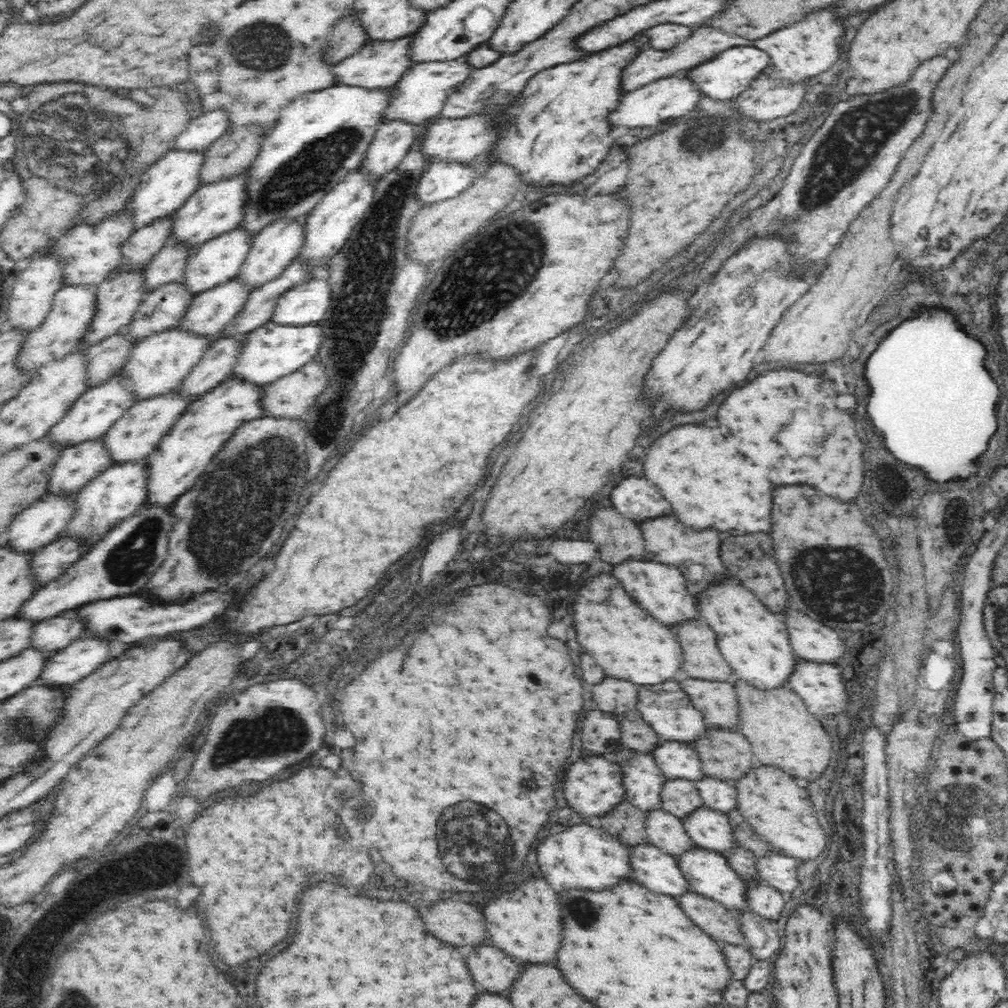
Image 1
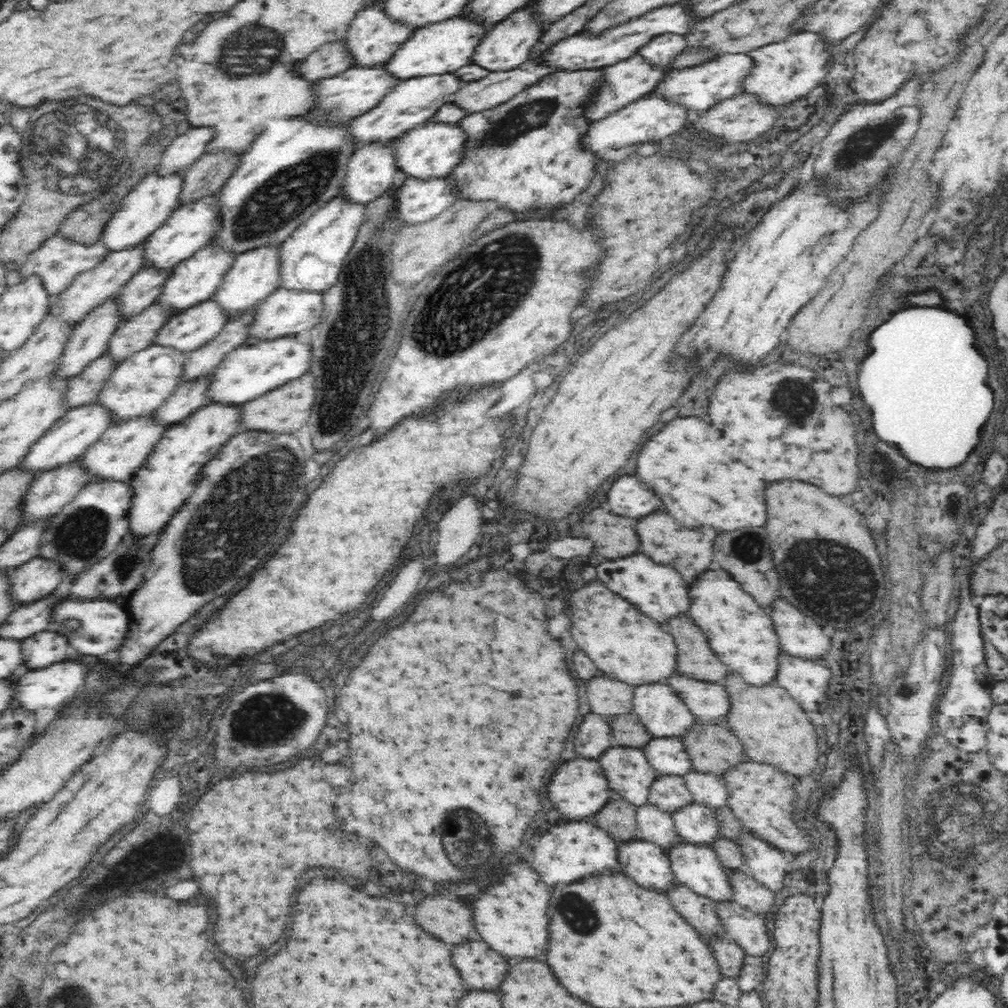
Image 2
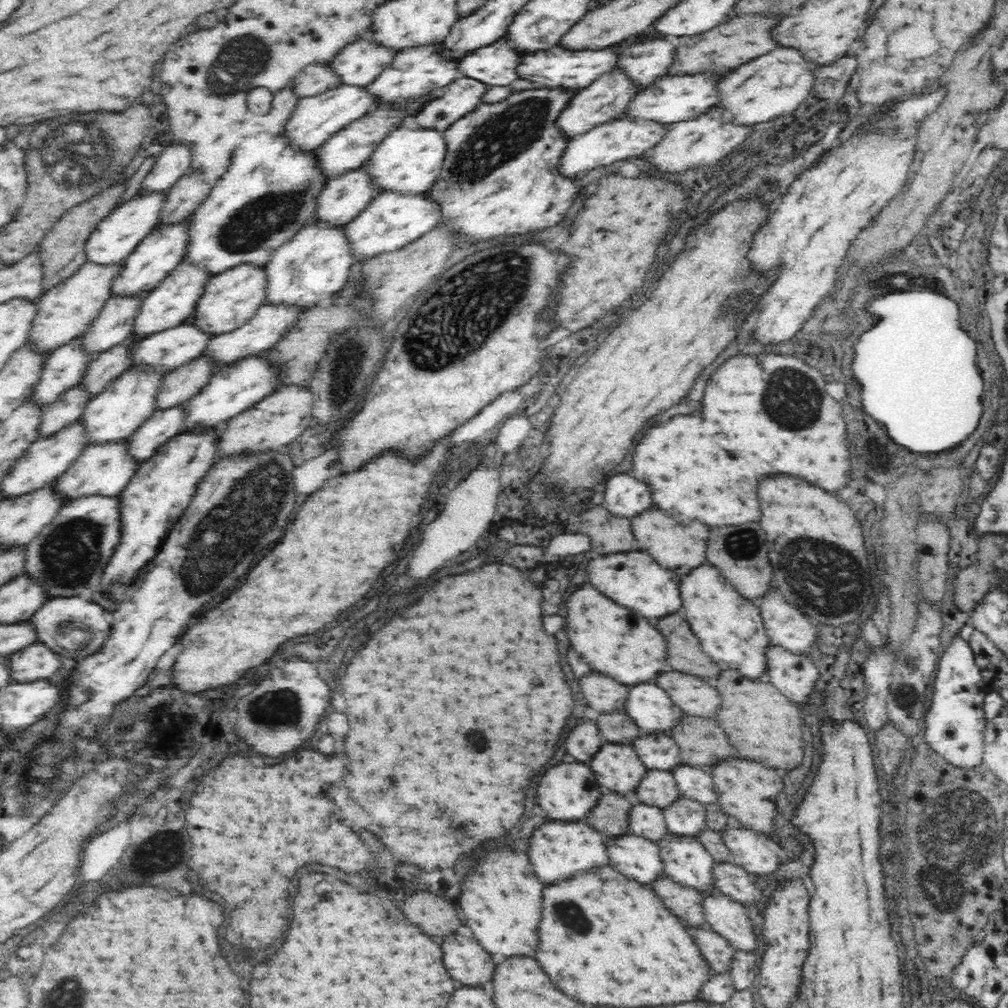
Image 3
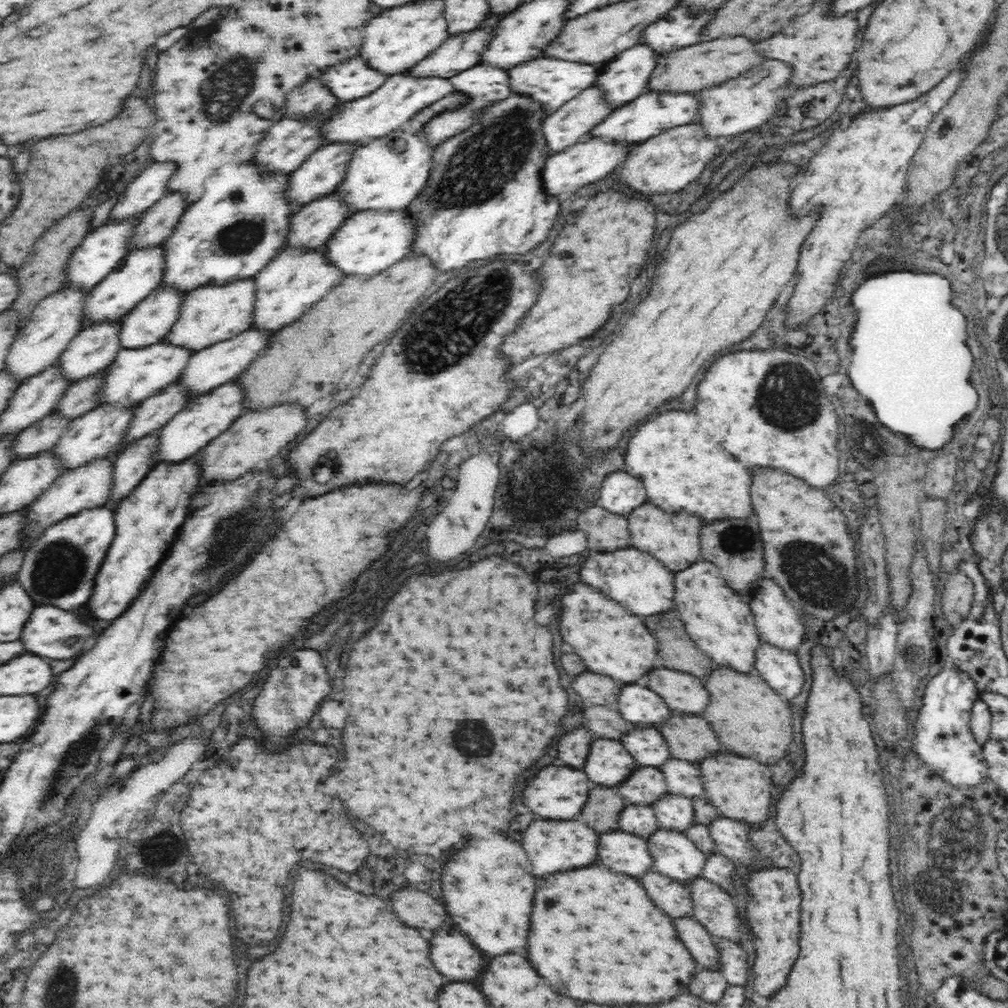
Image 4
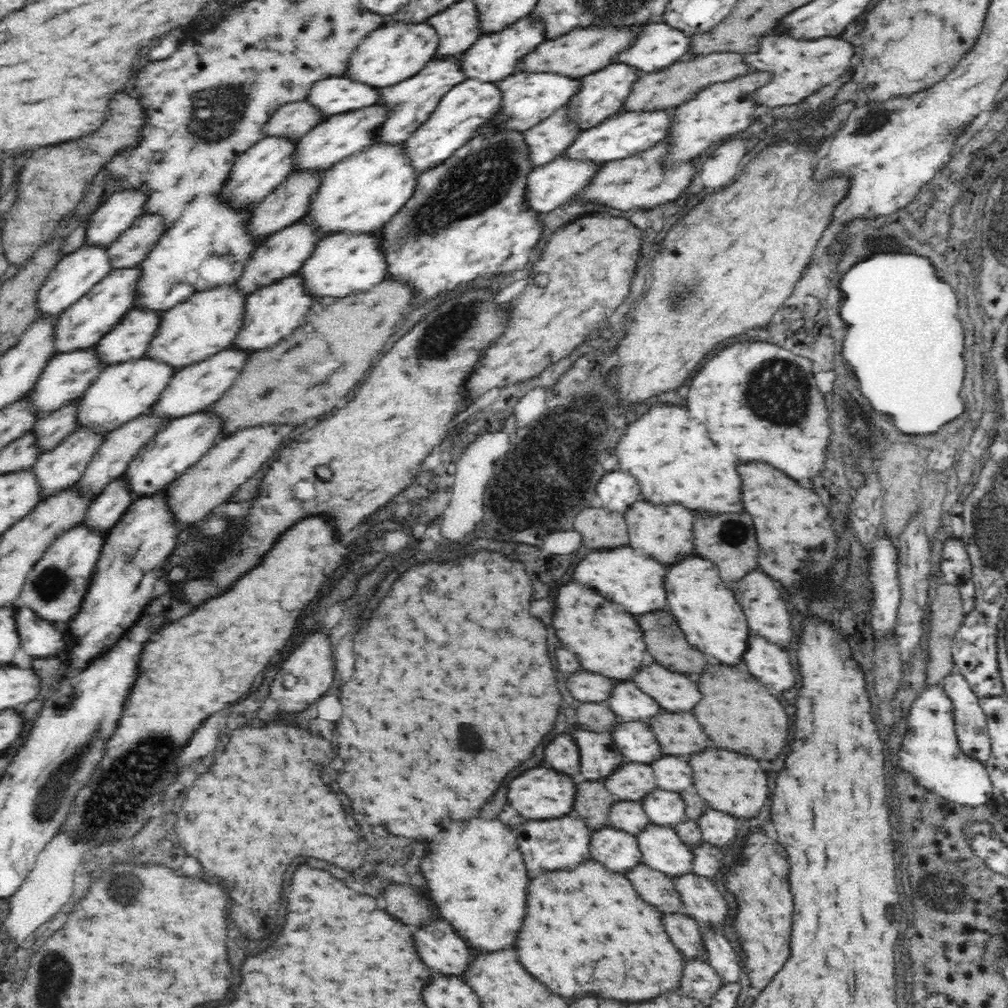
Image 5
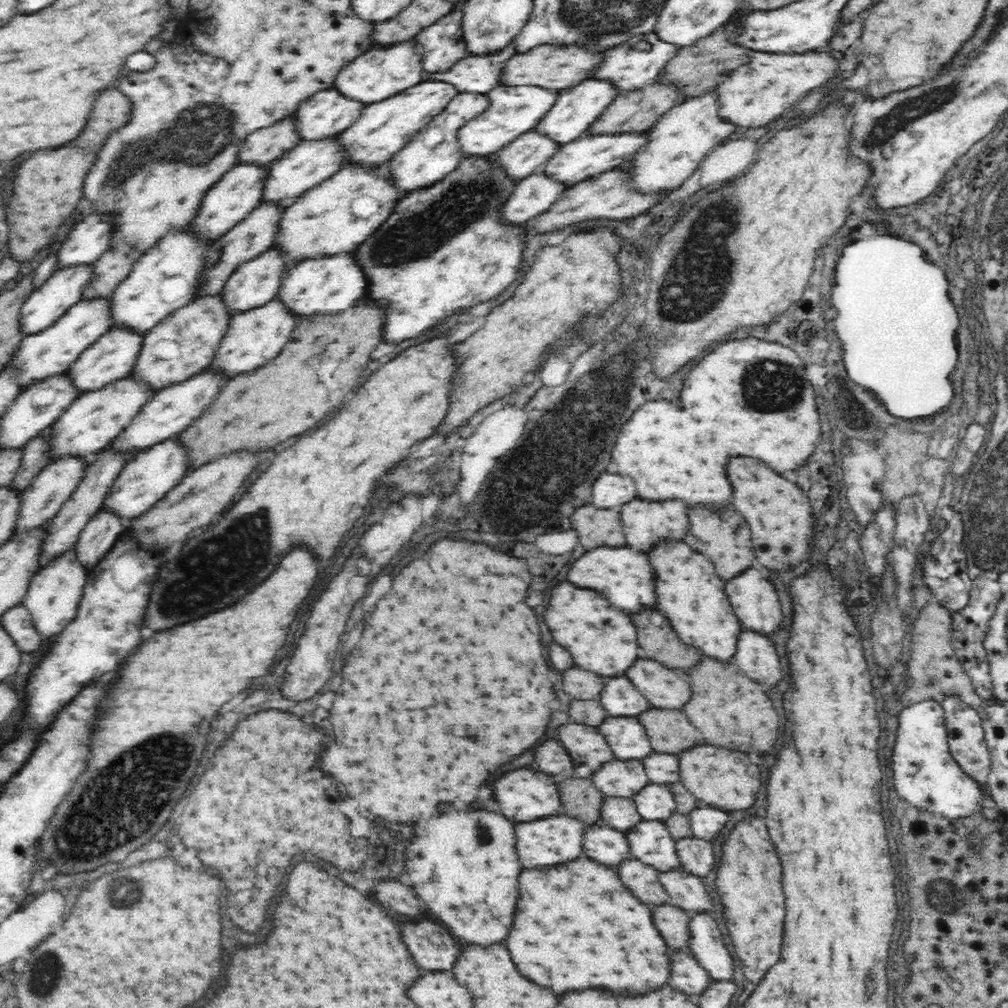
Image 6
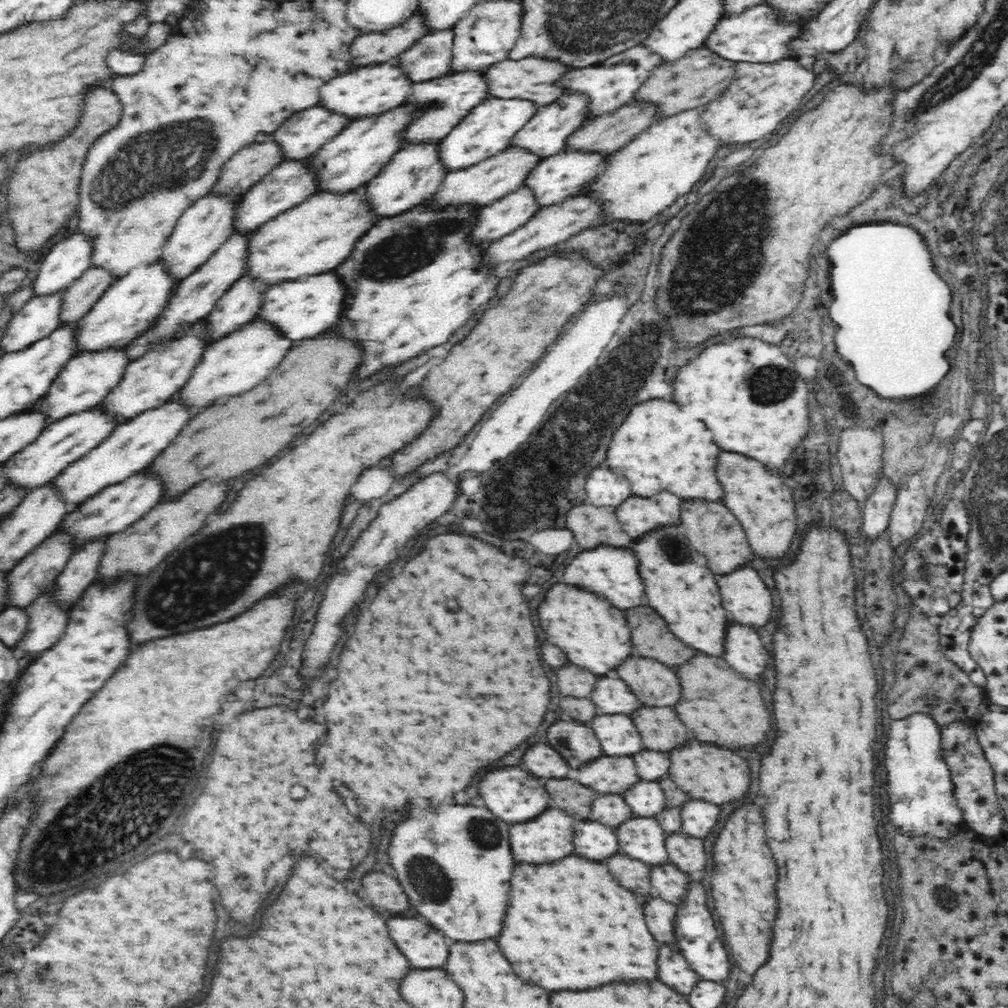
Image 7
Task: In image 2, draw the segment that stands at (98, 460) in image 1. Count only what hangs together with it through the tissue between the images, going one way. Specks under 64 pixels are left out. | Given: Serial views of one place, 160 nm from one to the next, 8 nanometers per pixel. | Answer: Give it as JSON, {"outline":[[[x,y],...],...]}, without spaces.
{"outline":[[[80,459],[38,473],[24,500],[23,522],[57,515],[79,490],[94,481]]]}

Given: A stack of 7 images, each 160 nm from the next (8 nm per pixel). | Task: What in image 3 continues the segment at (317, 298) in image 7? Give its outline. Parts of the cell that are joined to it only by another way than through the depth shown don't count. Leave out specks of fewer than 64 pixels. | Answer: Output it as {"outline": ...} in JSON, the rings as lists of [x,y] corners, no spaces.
{"outline":[[[382,190],[380,195],[373,199],[371,206],[363,210],[354,220],[351,220],[346,225],[346,233],[352,241],[352,254],[355,260],[364,259],[370,260],[378,253],[391,251],[392,249],[400,248],[402,245],[416,240],[431,228],[434,228],[442,220],[442,207],[436,199],[430,197],[430,192],[421,192],[418,194],[403,194],[403,192]]]}

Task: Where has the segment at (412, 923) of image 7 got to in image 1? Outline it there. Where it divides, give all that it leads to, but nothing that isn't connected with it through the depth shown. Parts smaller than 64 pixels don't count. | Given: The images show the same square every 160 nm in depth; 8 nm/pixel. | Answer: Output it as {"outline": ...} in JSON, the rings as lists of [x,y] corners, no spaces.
{"outline":[[[474,948],[466,960],[470,960],[470,972],[474,972],[478,988],[484,988],[488,992],[508,990],[520,974],[516,962],[510,956],[506,956],[506,952],[502,952],[500,948]]]}

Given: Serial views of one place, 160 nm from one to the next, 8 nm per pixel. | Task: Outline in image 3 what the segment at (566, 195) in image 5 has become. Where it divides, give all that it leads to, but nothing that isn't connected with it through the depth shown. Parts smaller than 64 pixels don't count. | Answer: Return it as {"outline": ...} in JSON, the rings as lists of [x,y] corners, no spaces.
{"outline":[[[626,116],[599,124],[590,132],[571,139],[569,145],[566,146],[564,156],[562,156],[560,171],[568,177],[580,176],[588,179],[588,176],[592,176],[592,172],[604,170],[606,166],[624,161],[628,156],[642,155],[645,150],[660,145],[668,133],[668,128],[670,128],[670,123],[652,119],[630,119]]]}

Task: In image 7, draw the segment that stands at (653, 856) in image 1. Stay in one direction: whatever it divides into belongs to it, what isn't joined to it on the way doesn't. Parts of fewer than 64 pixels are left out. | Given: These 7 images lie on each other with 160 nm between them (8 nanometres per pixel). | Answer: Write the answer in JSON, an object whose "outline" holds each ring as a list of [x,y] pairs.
{"outline":[[[584,822],[578,826],[578,832],[574,832],[576,842],[576,854],[586,856],[588,860],[606,860],[614,854],[618,854],[620,844],[616,840],[616,834],[612,828],[598,824],[598,822]]]}

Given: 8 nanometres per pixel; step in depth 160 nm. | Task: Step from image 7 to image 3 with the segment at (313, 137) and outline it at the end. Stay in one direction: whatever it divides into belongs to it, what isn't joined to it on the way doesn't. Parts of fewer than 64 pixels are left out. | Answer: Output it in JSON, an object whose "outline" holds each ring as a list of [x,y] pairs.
{"outline":[[[370,26],[364,34],[343,46],[331,64],[342,77],[342,83],[368,86],[392,64],[396,53],[390,45],[384,45],[374,37]]]}

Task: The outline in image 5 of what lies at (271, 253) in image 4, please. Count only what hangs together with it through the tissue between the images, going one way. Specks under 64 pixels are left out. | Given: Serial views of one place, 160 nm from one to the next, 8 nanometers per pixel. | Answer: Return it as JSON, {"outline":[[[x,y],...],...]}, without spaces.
{"outline":[[[199,194],[194,202],[190,202],[184,212],[175,220],[172,227],[156,242],[156,246],[148,253],[146,260],[139,265],[145,276],[138,282],[138,300],[136,307],[168,310],[176,304],[184,302],[195,292],[213,289],[220,285],[236,285],[246,273],[246,262],[254,256],[255,250],[265,242],[264,237],[256,237],[250,229],[252,214],[257,204],[246,204],[244,208],[235,208],[227,198],[220,194]]]}

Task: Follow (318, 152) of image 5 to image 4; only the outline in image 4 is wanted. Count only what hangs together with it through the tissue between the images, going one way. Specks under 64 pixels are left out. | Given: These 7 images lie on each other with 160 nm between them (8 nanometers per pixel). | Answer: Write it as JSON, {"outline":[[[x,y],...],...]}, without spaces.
{"outline":[[[406,69],[386,77],[386,80],[371,93],[361,96],[354,101],[340,105],[342,110],[334,114],[324,124],[327,142],[361,142],[366,145],[378,137],[386,136],[390,132],[408,127],[409,121],[425,106],[430,106],[434,101],[440,100],[446,93],[452,92],[454,85],[450,77],[426,75],[416,77],[413,72]]]}

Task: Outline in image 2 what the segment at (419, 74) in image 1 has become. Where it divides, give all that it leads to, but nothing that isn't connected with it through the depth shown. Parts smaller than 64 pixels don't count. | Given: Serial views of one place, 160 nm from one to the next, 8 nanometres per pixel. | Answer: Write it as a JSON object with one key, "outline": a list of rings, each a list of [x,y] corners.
{"outline":[[[456,72],[426,73],[402,79],[384,98],[366,114],[360,115],[349,124],[351,132],[357,138],[357,147],[374,140],[388,142],[402,137],[406,132],[421,127],[442,108],[449,98],[463,87],[463,82]]]}

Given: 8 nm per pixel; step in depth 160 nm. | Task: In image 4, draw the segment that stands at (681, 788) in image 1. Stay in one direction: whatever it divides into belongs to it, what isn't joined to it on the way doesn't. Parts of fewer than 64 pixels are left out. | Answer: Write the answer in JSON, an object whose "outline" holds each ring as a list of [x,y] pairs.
{"outline":[[[638,768],[638,772],[634,772],[634,776],[618,790],[634,805],[651,805],[668,794],[664,774],[658,768]]]}

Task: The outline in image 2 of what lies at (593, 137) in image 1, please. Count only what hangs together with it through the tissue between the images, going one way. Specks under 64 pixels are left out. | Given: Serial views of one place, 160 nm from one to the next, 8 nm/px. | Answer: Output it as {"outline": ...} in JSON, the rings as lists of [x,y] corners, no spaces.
{"outline":[[[590,67],[583,69],[574,69],[573,71],[566,71],[558,69],[553,73],[547,74],[538,79],[533,85],[527,86],[520,94],[517,94],[504,104],[491,109],[476,112],[476,114],[466,115],[462,120],[458,122],[458,125],[464,127],[465,133],[469,134],[469,146],[466,147],[463,162],[458,165],[452,172],[450,172],[450,179],[454,181],[456,185],[456,193],[460,191],[462,193],[462,199],[470,200],[482,200],[482,199],[496,199],[500,206],[508,206],[512,212],[516,210],[522,210],[522,208],[534,208],[534,206],[542,206],[544,210],[551,210],[556,206],[562,206],[570,204],[570,200],[574,200],[584,188],[588,188],[592,176],[594,176],[594,170],[600,168],[600,164],[604,162],[605,153],[592,151],[585,145],[584,137],[589,134],[589,128],[592,124],[591,120],[586,117],[586,110],[590,108],[590,104],[594,102],[594,94],[602,88],[604,84],[604,67]]]}

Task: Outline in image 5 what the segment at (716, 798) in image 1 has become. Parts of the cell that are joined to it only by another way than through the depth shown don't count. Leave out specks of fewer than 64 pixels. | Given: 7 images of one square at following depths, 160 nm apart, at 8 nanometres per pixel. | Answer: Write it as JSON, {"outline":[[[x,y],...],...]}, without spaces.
{"outline":[[[664,756],[662,760],[652,764],[654,774],[658,778],[658,786],[664,790],[676,790],[684,792],[688,790],[694,782],[694,774],[688,762],[676,758],[676,756]]]}

